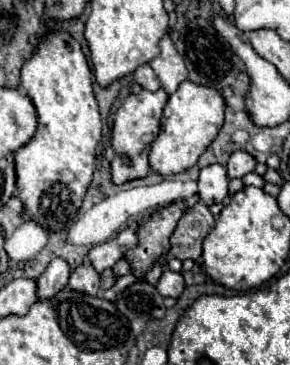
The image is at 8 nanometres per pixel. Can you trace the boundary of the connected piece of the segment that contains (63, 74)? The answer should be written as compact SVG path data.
M66 32L50 34L36 54L22 66L22 88L36 108L38 128L34 136L16 150L16 196L22 200L24 216L46 230L62 230L76 218L96 168L96 146L102 138L102 120L92 92L92 72L80 44Z

